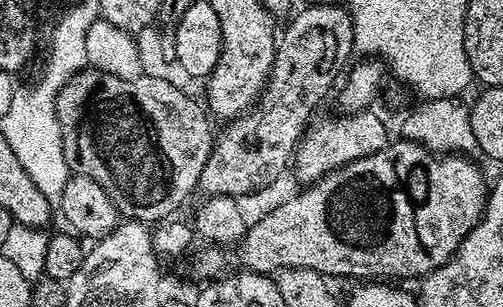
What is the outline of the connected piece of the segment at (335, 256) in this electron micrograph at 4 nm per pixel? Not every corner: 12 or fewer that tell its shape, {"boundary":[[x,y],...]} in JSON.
{"boundary":[[402,138],[250,223],[242,269],[424,278],[485,214]]}

